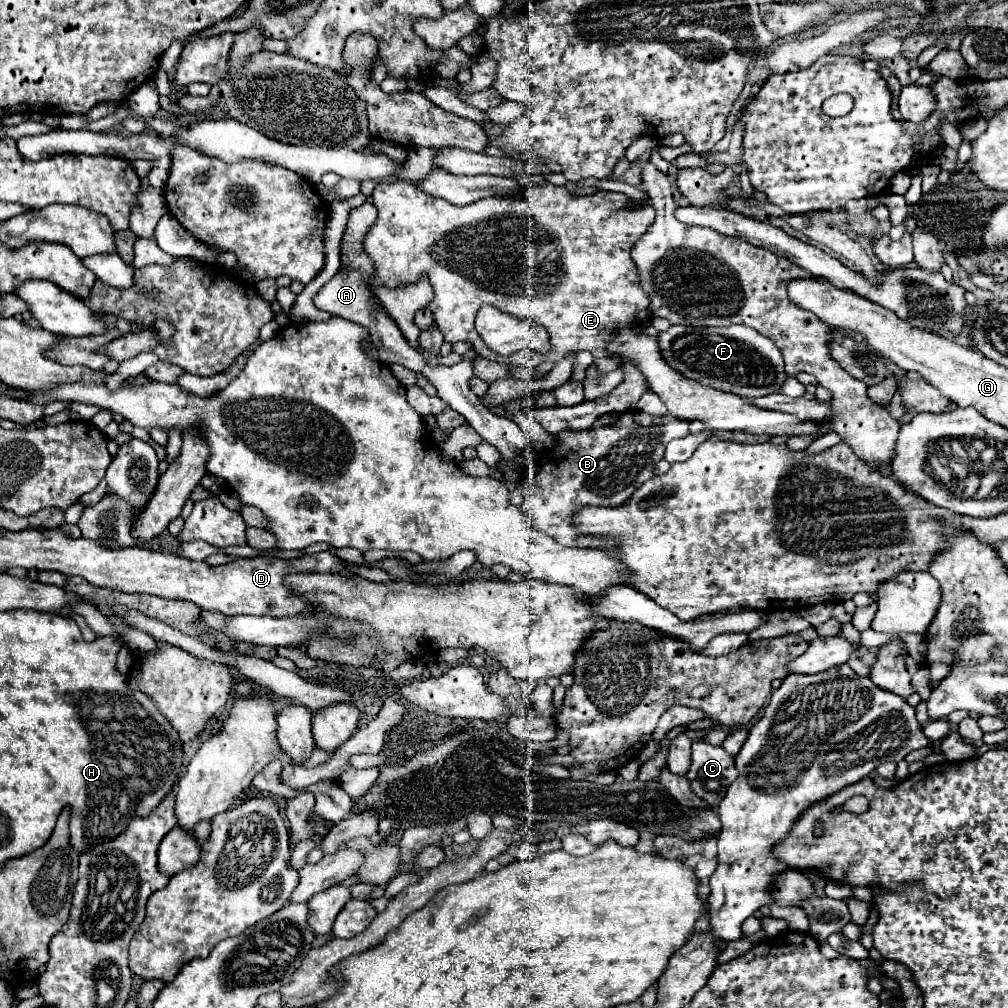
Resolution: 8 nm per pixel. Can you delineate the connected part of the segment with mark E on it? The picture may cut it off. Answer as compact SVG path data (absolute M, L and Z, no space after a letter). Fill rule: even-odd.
M392 182L376 184L372 192L372 204L378 208L378 220L366 236L366 252L376 264L376 282L388 288L398 288L416 282L422 274L430 278L434 288L434 300L428 304L436 316L436 326L444 334L444 340L454 344L458 340L472 342L478 356L512 366L536 368L542 362L558 362L568 354L588 350L594 358L618 358L620 364L632 362L646 378L652 392L668 406L668 412L680 420L700 420L716 430L746 430L752 434L770 436L802 436L814 434L820 424L798 422L792 414L762 410L752 402L736 394L728 394L696 380L688 380L680 372L668 366L662 358L658 340L644 334L636 324L640 310L650 306L648 294L640 286L638 270L630 258L634 242L654 222L654 208L650 204L634 204L628 196L618 192L598 190L592 196L576 196L564 186L524 184L520 198L484 198L468 206L454 206L444 198L434 198L420 192L414 184ZM482 304L490 304L502 312L508 312L522 320L534 320L542 324L550 336L552 350L544 356L540 352L522 350L510 356L500 356L488 350L484 340L474 328L474 318Z

